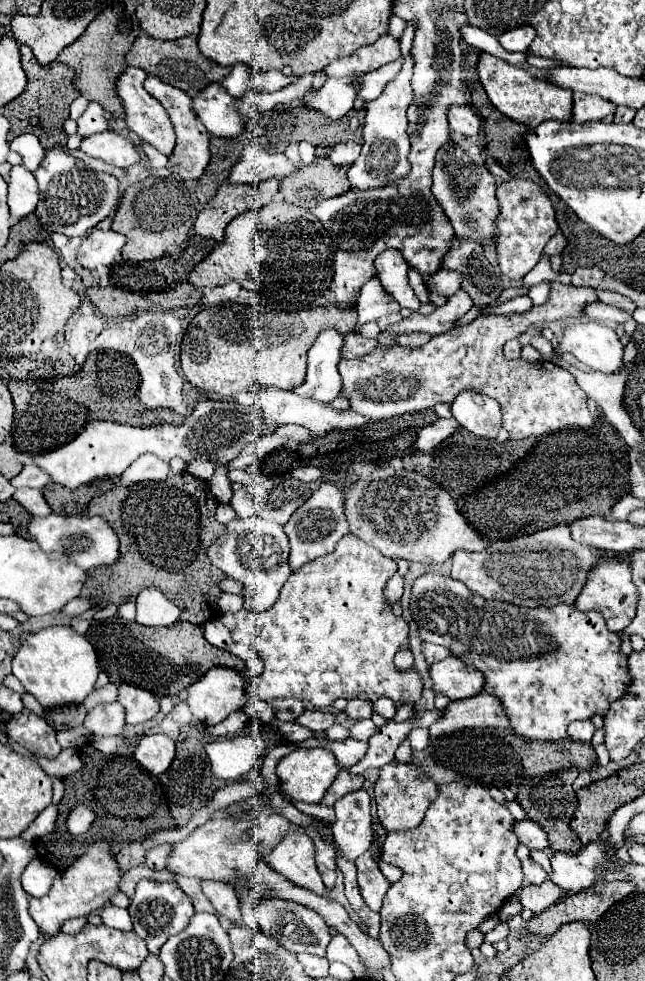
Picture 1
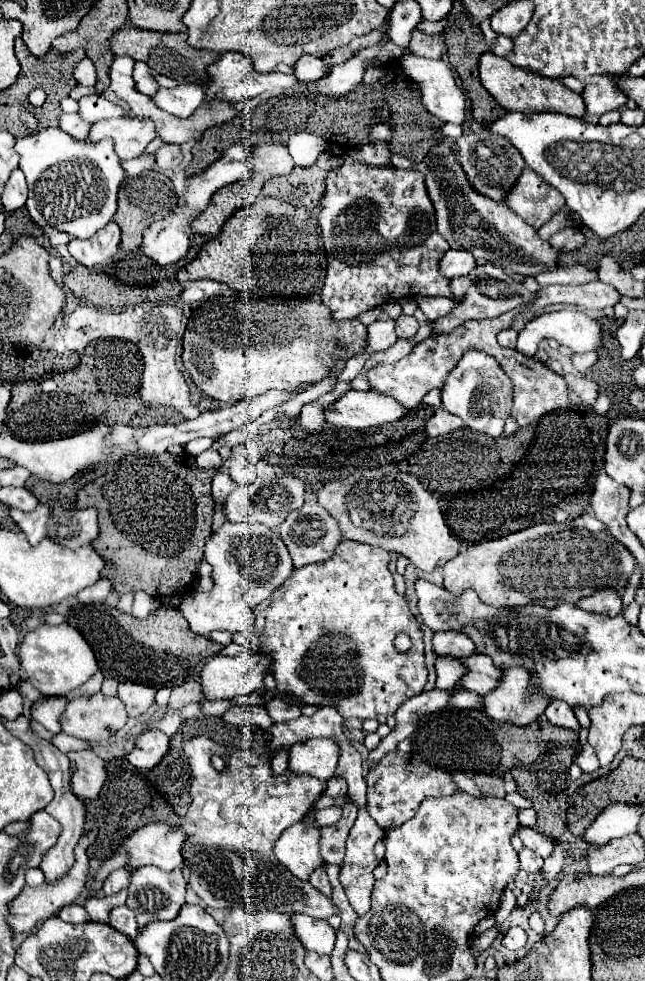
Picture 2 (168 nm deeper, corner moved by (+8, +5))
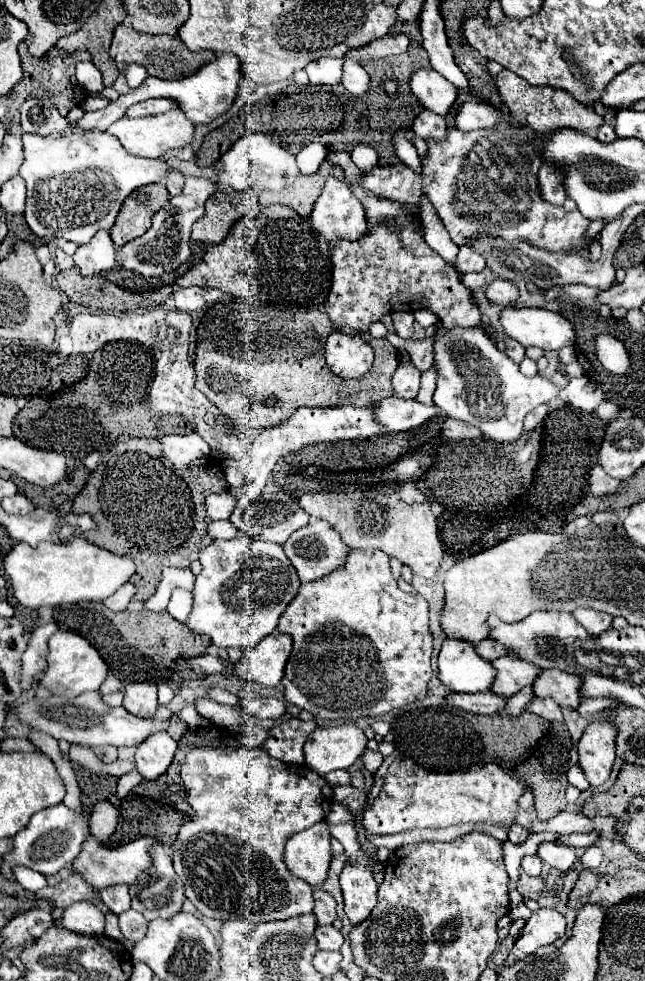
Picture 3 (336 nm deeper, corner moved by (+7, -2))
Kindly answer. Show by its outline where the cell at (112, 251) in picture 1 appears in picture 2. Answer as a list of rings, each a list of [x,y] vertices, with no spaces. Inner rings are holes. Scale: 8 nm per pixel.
[[[109,221],[91,239],[85,241],[71,239],[67,247],[79,265],[93,267],[93,265],[109,264],[118,258],[119,239],[121,239],[121,229],[113,221]]]

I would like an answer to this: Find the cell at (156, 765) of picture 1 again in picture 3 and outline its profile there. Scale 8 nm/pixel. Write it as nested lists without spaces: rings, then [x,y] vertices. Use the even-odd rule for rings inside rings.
[[[166,732],[148,736],[136,748],[136,766],[142,778],[156,780],[158,776],[162,776],[174,758],[176,746],[176,740]]]

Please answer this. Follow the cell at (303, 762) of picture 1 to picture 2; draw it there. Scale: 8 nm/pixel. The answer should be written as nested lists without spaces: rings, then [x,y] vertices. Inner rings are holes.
[[[307,739],[289,749],[289,771],[329,781],[335,775],[339,747],[333,739]]]

